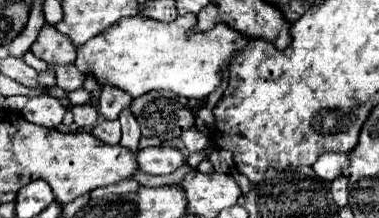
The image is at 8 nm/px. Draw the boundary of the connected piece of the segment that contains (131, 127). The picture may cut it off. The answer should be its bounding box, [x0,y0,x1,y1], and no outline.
[118,107,140,151]

